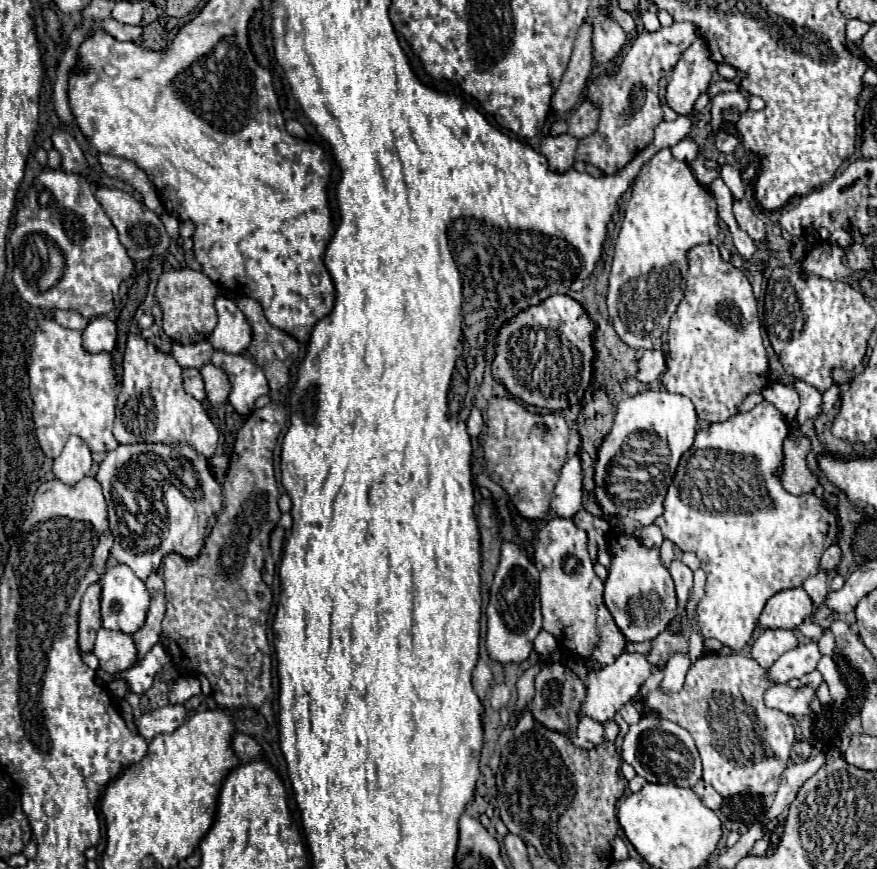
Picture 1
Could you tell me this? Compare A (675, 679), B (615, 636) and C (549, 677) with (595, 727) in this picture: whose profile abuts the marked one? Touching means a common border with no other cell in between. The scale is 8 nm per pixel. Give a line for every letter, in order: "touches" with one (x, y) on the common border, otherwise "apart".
A: apart
B: apart
C: touches (575, 726)

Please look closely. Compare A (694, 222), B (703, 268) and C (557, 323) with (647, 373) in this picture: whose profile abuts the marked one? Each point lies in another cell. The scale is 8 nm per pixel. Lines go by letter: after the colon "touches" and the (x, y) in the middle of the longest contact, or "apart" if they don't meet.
A: touches (650, 349)
B: touches (665, 359)
C: apart

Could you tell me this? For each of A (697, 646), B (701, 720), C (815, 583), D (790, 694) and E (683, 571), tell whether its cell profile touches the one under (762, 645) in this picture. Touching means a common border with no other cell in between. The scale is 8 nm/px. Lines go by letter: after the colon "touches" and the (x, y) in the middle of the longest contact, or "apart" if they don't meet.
A: apart
B: touches (757, 661)
C: apart
D: apart
E: apart

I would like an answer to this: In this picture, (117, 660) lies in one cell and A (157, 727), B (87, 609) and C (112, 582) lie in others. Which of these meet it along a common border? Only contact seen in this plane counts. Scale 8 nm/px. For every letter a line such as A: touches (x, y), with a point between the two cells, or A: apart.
A: apart
B: touches (95, 638)
C: touches (116, 630)

